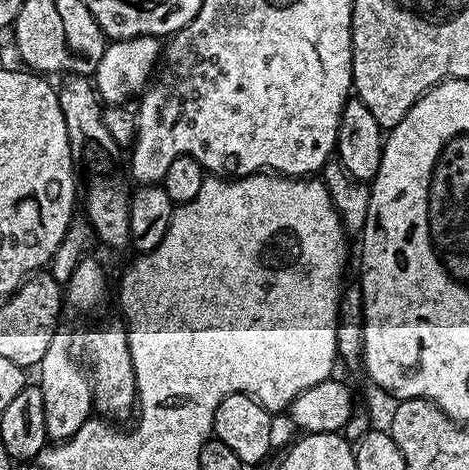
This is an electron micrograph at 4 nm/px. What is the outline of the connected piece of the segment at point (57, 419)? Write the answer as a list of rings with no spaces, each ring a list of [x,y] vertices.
[[[54,341],[39,364],[39,372],[41,371],[39,386],[43,393],[43,421],[47,425],[49,439],[53,441],[64,441],[79,433],[79,429],[83,429],[83,425],[95,411],[91,375],[83,366],[82,360],[78,359],[69,352],[67,344]]]

